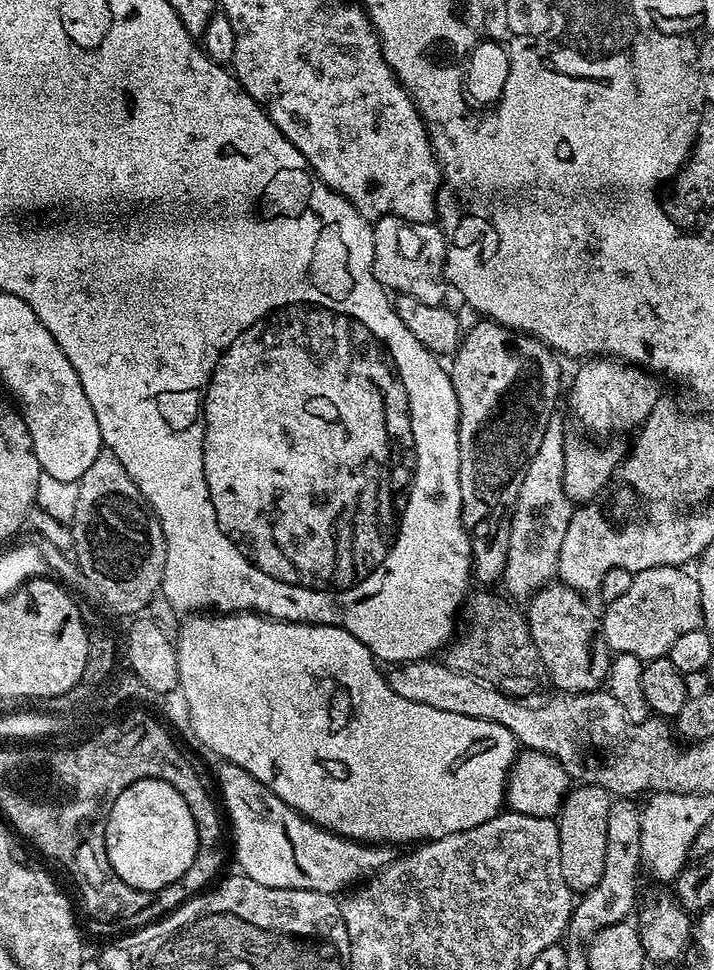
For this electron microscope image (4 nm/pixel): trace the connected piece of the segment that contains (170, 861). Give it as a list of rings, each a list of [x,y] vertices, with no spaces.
[[[140,780],[114,800],[105,822],[105,850],[122,881],[140,891],[157,893],[185,874],[198,847],[193,815],[182,794],[164,781]]]

